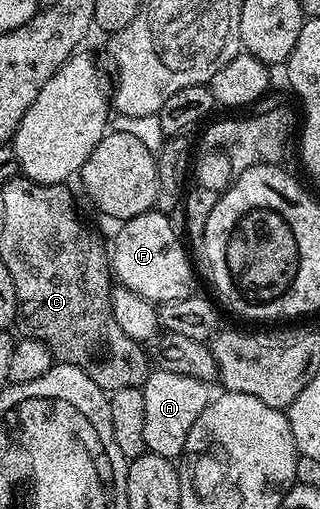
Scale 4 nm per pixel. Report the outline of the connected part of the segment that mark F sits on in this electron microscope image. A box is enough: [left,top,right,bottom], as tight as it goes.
[111,208,194,304]

